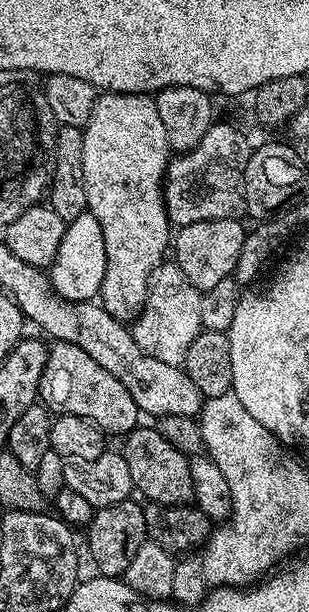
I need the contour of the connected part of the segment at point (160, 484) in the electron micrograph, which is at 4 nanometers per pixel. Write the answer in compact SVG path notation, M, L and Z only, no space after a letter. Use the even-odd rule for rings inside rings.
M147 424L141 425L127 435L123 442L122 453L126 465L130 467L130 480L137 495L145 494L148 502L157 502L159 506L182 506L195 499L196 493L192 487L192 469L189 459L182 452L178 452L178 448L174 448L174 444L166 441L155 428Z

